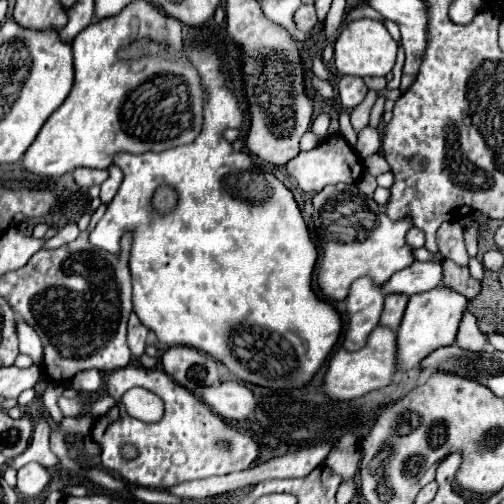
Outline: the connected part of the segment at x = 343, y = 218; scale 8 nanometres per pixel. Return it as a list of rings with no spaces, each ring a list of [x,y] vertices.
[[[356,184],[328,186],[312,198],[314,232],[320,228],[318,240],[318,288],[326,302],[342,302],[348,284],[360,276],[370,276],[376,284],[384,284],[394,272],[408,268],[414,262],[412,248],[404,236],[412,222],[408,218],[392,222],[386,212],[356,190]]]

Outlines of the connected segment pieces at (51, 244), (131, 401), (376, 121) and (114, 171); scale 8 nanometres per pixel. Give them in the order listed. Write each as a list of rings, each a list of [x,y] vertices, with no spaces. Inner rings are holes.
[[[68,222],[68,224],[64,224],[64,226],[56,232],[54,238],[50,238],[50,240],[44,244],[44,250],[60,248],[60,246],[76,240],[76,236],[78,236],[78,226],[76,226],[76,222]]]
[[[132,388],[122,396],[122,404],[126,406],[126,412],[132,418],[144,420],[144,422],[156,422],[164,414],[164,402],[144,388]]]
[[[379,95],[377,101],[375,102],[371,113],[368,125],[377,128],[382,121],[382,115],[384,113],[384,103],[385,98]]]
[[[110,166],[108,174],[110,176],[100,184],[100,200],[102,200],[102,204],[108,204],[116,196],[116,192],[118,192],[118,188],[122,184],[122,170],[118,166]]]

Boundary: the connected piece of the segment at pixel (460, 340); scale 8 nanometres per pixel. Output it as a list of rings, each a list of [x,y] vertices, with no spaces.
[[[466,310],[462,314],[460,326],[458,326],[458,334],[456,334],[456,344],[464,350],[472,350],[472,352],[482,352],[488,350],[486,346],[486,338],[484,334],[478,330],[476,326],[476,318]]]

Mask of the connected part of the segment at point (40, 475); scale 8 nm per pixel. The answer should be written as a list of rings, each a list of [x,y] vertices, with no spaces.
[[[26,464],[24,468],[18,470],[16,490],[18,494],[32,498],[32,496],[38,496],[46,488],[48,482],[50,482],[50,476],[46,468],[42,468],[40,464]]]

